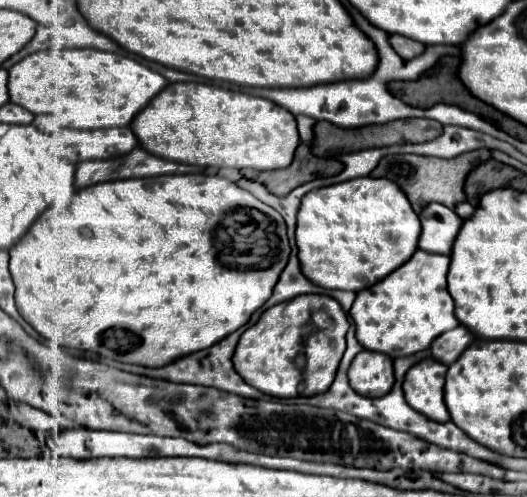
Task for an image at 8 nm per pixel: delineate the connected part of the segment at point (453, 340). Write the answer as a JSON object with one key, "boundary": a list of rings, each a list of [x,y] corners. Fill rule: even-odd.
{"boundary":[[[455,326],[447,332],[443,332],[441,336],[437,336],[431,344],[431,354],[435,360],[439,360],[441,364],[451,364],[453,360],[457,360],[457,356],[469,348],[469,344],[475,340],[475,336],[465,328],[465,326]]]}

